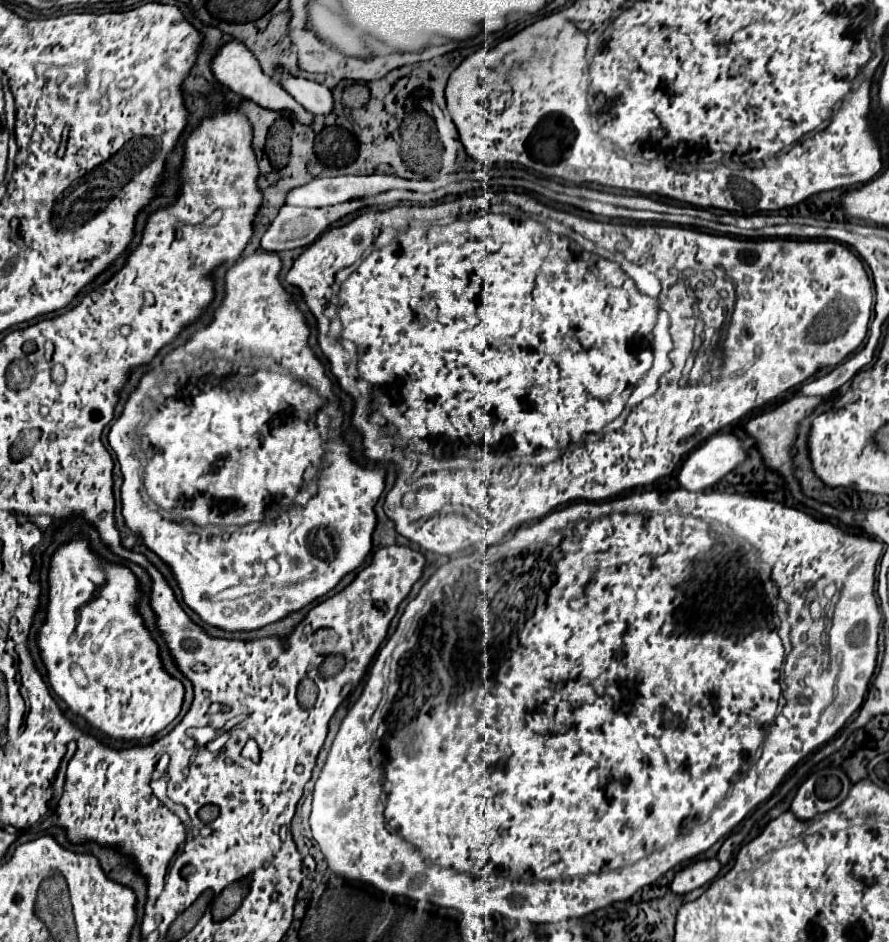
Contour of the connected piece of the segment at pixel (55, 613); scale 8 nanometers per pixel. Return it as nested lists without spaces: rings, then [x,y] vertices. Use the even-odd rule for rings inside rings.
[[[83,533],[59,545],[51,555],[47,613],[35,635],[39,657],[47,669],[51,689],[69,705],[69,709],[83,717],[93,729],[99,729],[109,739],[117,741],[149,739],[157,735],[181,713],[185,697],[183,683],[163,669],[159,645],[137,611],[141,595],[137,575],[123,563],[113,563],[103,557],[99,561],[99,555],[91,551]],[[73,665],[79,665],[79,677],[73,673]]]

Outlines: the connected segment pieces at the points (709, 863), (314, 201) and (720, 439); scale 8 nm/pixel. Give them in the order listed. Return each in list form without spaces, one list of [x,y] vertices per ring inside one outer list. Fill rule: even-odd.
[[[717,859],[693,861],[675,873],[673,883],[671,883],[671,891],[677,895],[683,895],[683,893],[689,893],[697,887],[703,887],[715,879],[715,875],[719,873],[719,867],[721,865]]]
[[[341,175],[341,177],[319,177],[309,181],[307,185],[295,187],[287,193],[285,203],[287,205],[297,205],[297,207],[325,207],[325,205],[337,205],[341,201],[349,201],[355,197],[363,197],[369,193],[381,193],[387,189],[413,189],[413,191],[431,191],[423,189],[421,185],[401,179],[401,177],[391,177],[391,175]]]
[[[719,433],[691,453],[677,475],[687,491],[703,491],[747,459],[747,445],[733,433]]]

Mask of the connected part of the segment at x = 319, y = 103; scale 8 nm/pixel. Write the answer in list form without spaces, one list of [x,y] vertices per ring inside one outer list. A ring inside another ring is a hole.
[[[279,69],[279,73],[275,73],[279,77],[279,85],[297,101],[301,103],[307,111],[315,113],[315,115],[327,115],[333,109],[333,97],[331,91],[315,81],[309,79],[301,79],[295,77],[291,73],[287,73],[287,69]]]

